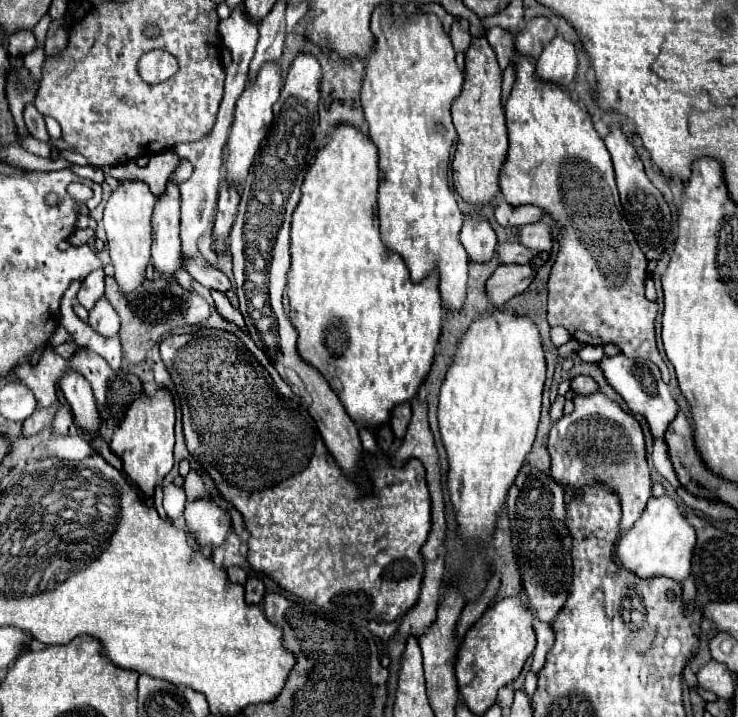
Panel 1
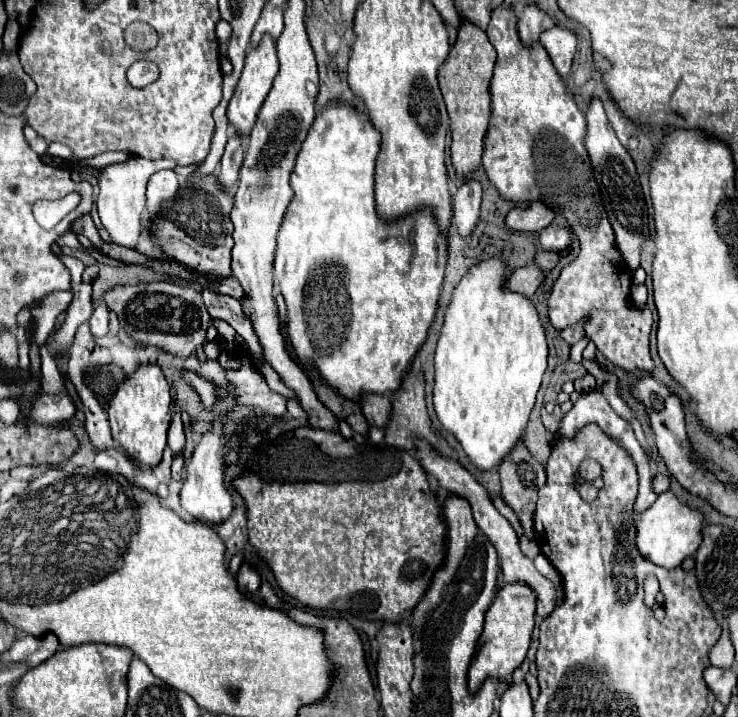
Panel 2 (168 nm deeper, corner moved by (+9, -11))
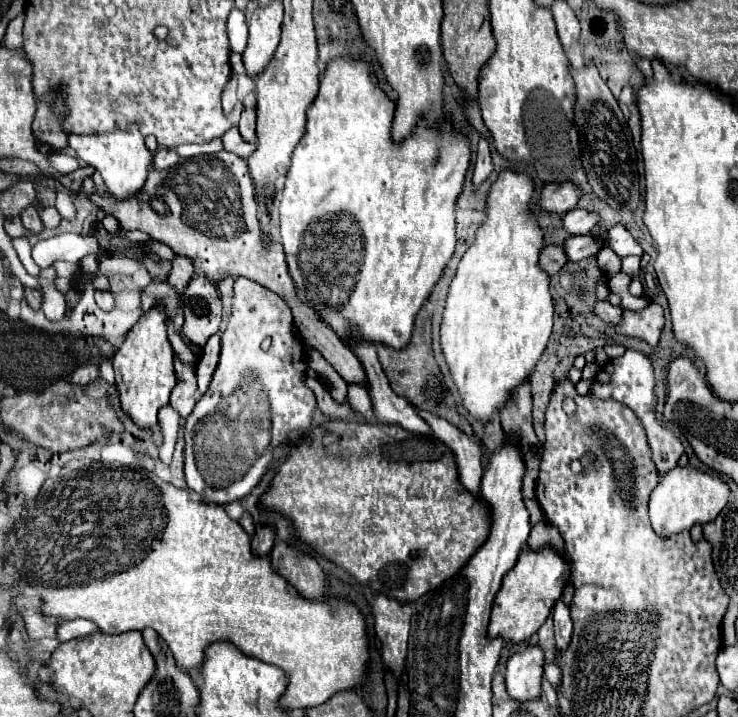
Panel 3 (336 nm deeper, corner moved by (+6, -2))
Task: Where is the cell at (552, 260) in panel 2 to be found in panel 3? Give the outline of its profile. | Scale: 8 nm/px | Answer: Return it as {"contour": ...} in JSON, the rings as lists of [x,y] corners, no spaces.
{"contour":[[[579,235],[579,237],[569,237],[563,243],[563,249],[569,261],[581,261],[585,257],[597,255],[597,251],[603,245],[605,245],[605,239],[595,239],[593,235]]]}

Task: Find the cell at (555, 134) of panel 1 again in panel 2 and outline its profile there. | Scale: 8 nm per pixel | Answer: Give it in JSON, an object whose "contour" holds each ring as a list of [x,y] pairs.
{"contour":[[[498,6],[492,12],[486,32],[498,52],[490,82],[492,114],[482,154],[486,174],[506,200],[540,200],[558,208],[582,246],[578,258],[568,264],[554,282],[548,300],[550,322],[554,328],[562,330],[588,316],[586,336],[590,336],[612,364],[626,372],[650,372],[654,368],[650,358],[652,312],[649,308],[634,308],[628,302],[632,272],[616,248],[614,232],[606,218],[584,148],[586,118],[578,110],[544,46],[540,42],[532,46],[522,44],[512,6]]]}

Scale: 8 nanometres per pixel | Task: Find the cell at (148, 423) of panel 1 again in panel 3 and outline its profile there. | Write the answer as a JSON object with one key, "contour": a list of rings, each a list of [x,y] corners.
{"contour":[[[151,309],[151,313],[143,315],[129,331],[125,343],[113,357],[113,369],[121,409],[137,427],[155,429],[155,425],[159,425],[157,413],[161,407],[169,405],[171,391],[177,385],[177,377],[173,371],[173,349],[167,339],[167,319],[159,309]]]}

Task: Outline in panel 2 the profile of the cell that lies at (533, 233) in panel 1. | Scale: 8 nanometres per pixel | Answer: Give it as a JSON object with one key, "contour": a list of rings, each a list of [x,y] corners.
{"contour":[[[548,226],[540,232],[540,238],[538,238],[538,244],[544,248],[544,250],[550,250],[550,252],[560,252],[564,248],[568,248],[572,242],[572,234],[568,228],[564,226]]]}

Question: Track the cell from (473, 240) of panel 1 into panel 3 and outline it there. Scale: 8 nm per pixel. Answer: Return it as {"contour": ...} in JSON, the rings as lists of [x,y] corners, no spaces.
{"contour":[[[481,139],[477,145],[477,161],[473,167],[473,177],[471,177],[473,189],[479,189],[479,185],[491,175],[491,171],[493,171],[493,163],[491,163],[489,143],[485,139]]]}

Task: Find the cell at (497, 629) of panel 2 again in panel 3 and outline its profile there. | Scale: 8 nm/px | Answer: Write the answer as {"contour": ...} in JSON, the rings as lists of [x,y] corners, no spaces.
{"contour":[[[543,547],[541,551],[521,551],[515,567],[505,575],[503,587],[495,597],[489,623],[489,639],[501,637],[503,641],[517,645],[537,633],[549,617],[555,601],[561,597],[569,573],[569,565],[551,547]]]}

